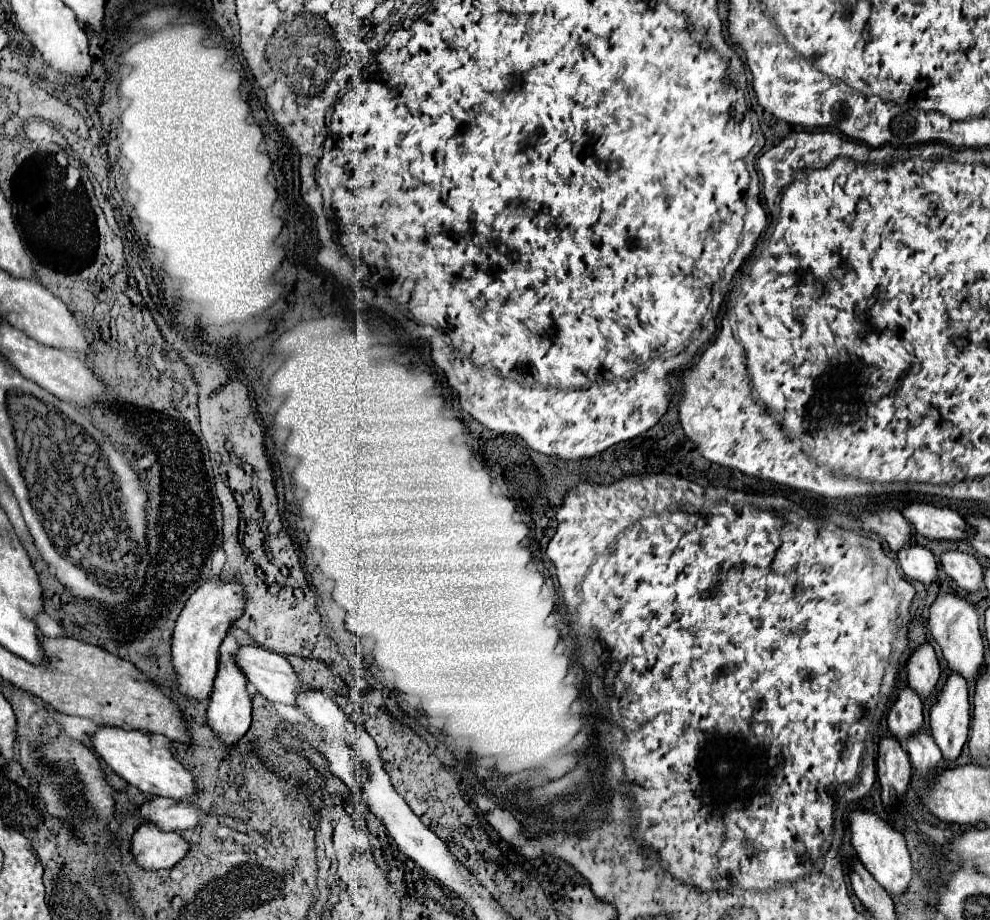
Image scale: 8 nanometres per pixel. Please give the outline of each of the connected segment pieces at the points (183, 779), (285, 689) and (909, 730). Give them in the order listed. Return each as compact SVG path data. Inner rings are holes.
M103 726L93 736L93 750L103 758L121 778L139 790L153 796L169 796L173 800L191 800L197 794L195 776L169 752L169 748L157 748L151 744L149 736L135 730Z
M241 646L235 658L247 680L269 702L297 706L297 692L303 688L303 684L299 674L283 656L259 646Z
M911 688L901 690L895 706L887 716L887 724L891 736L899 742L905 742L923 728L923 706Z

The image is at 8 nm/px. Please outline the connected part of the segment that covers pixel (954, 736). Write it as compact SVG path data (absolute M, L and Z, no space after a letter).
M951 674L937 702L931 706L931 736L945 760L959 758L969 732L969 692L959 674Z

